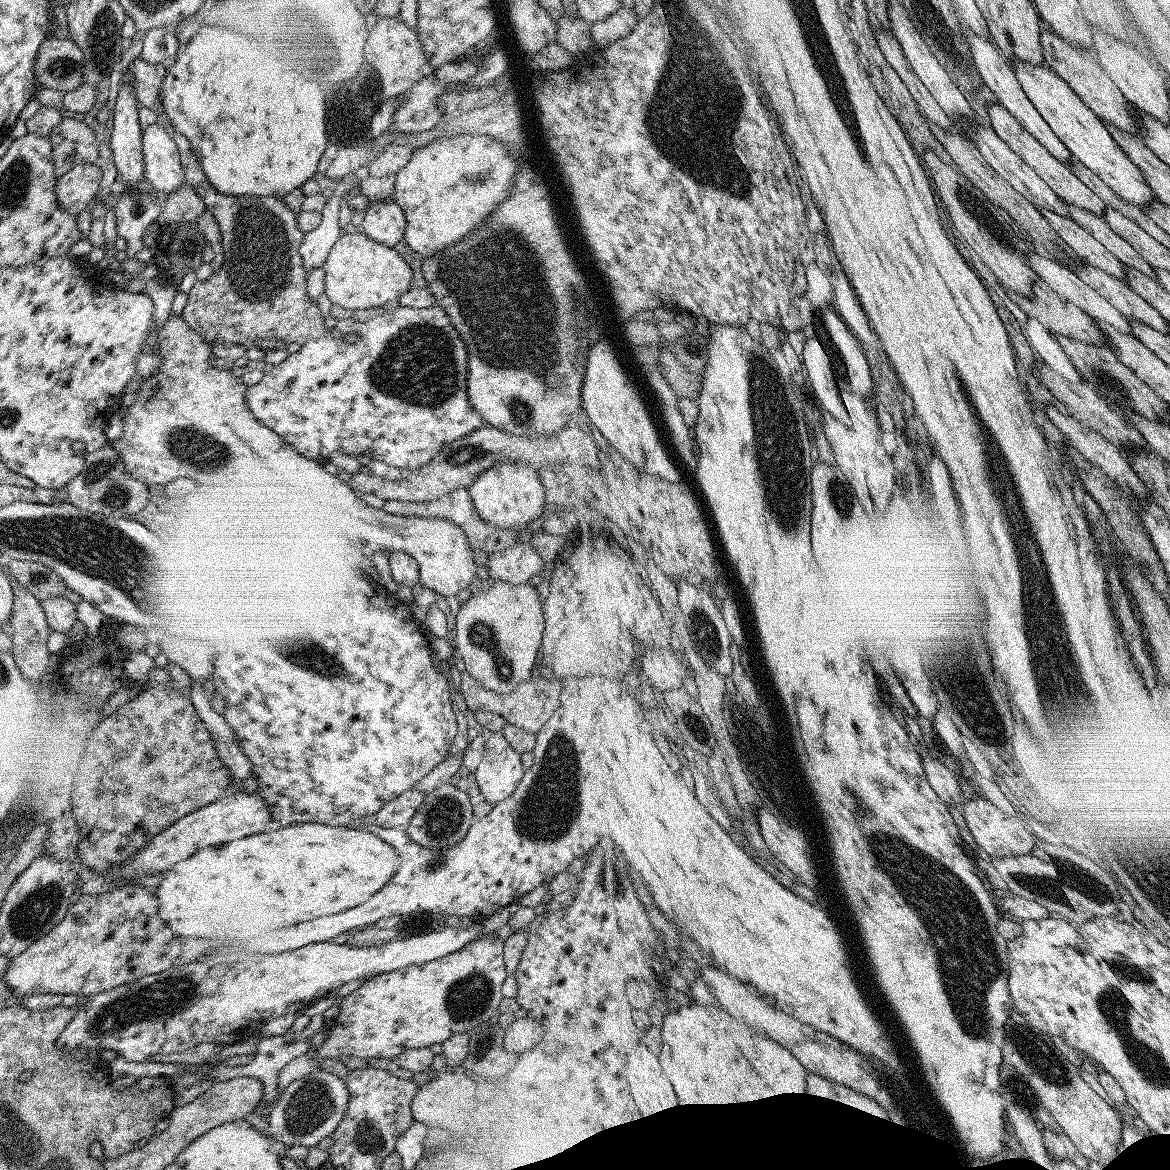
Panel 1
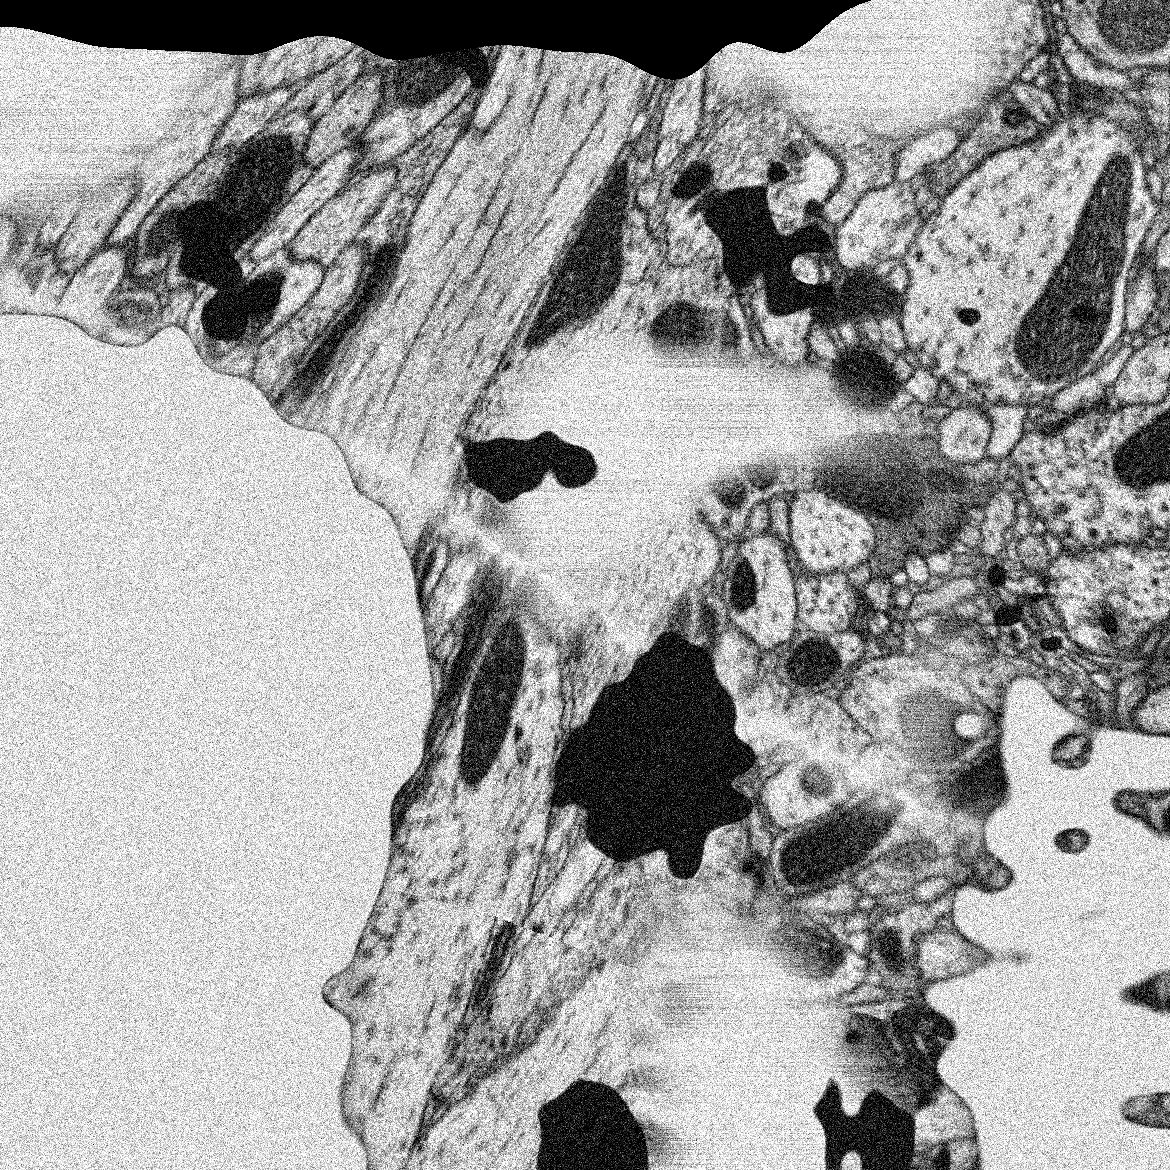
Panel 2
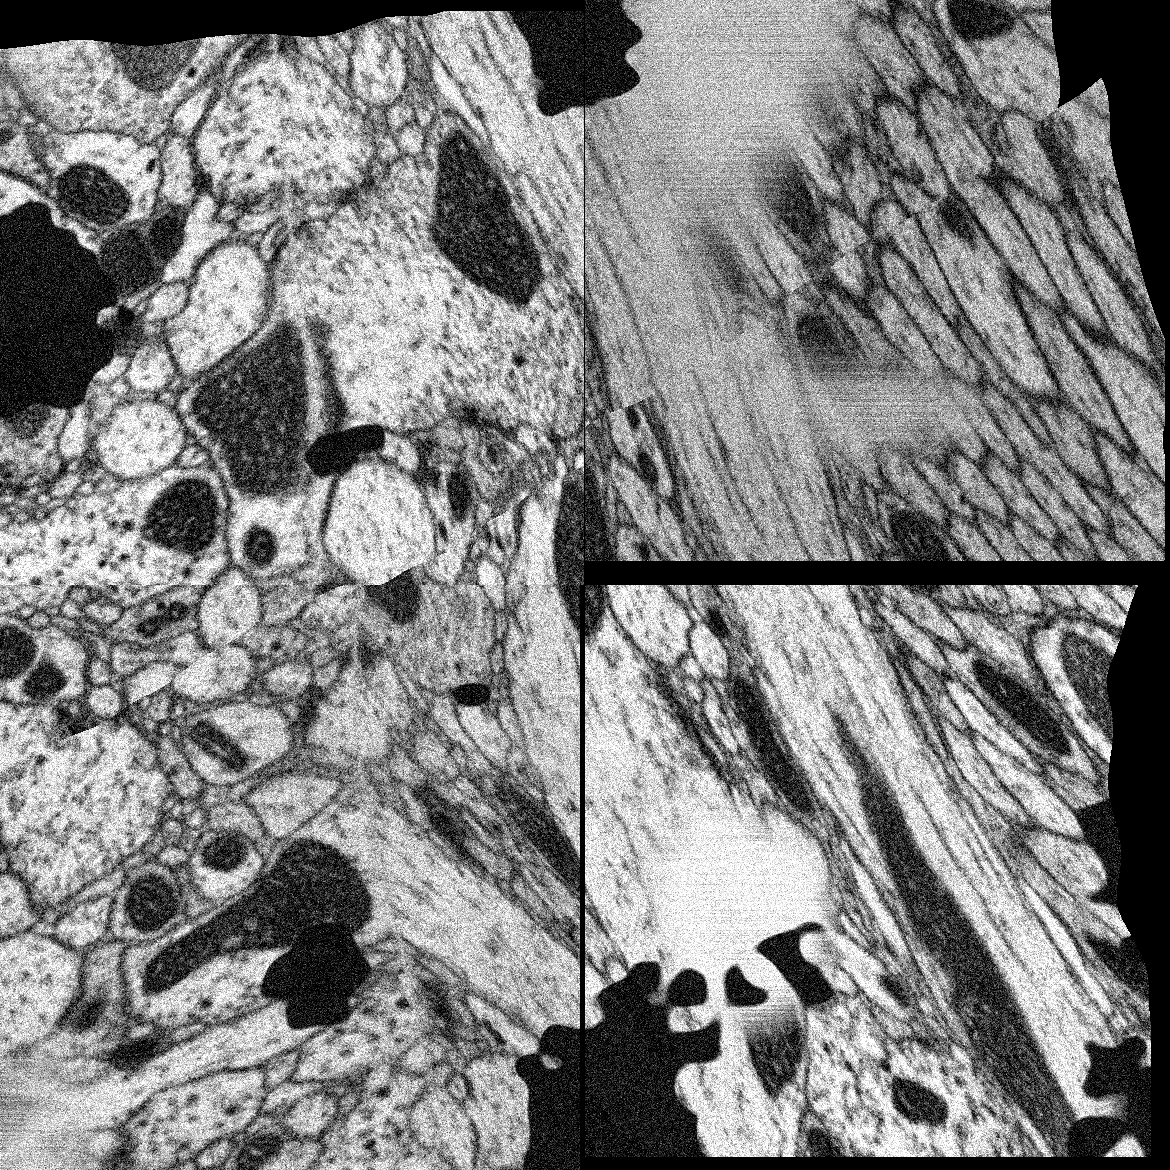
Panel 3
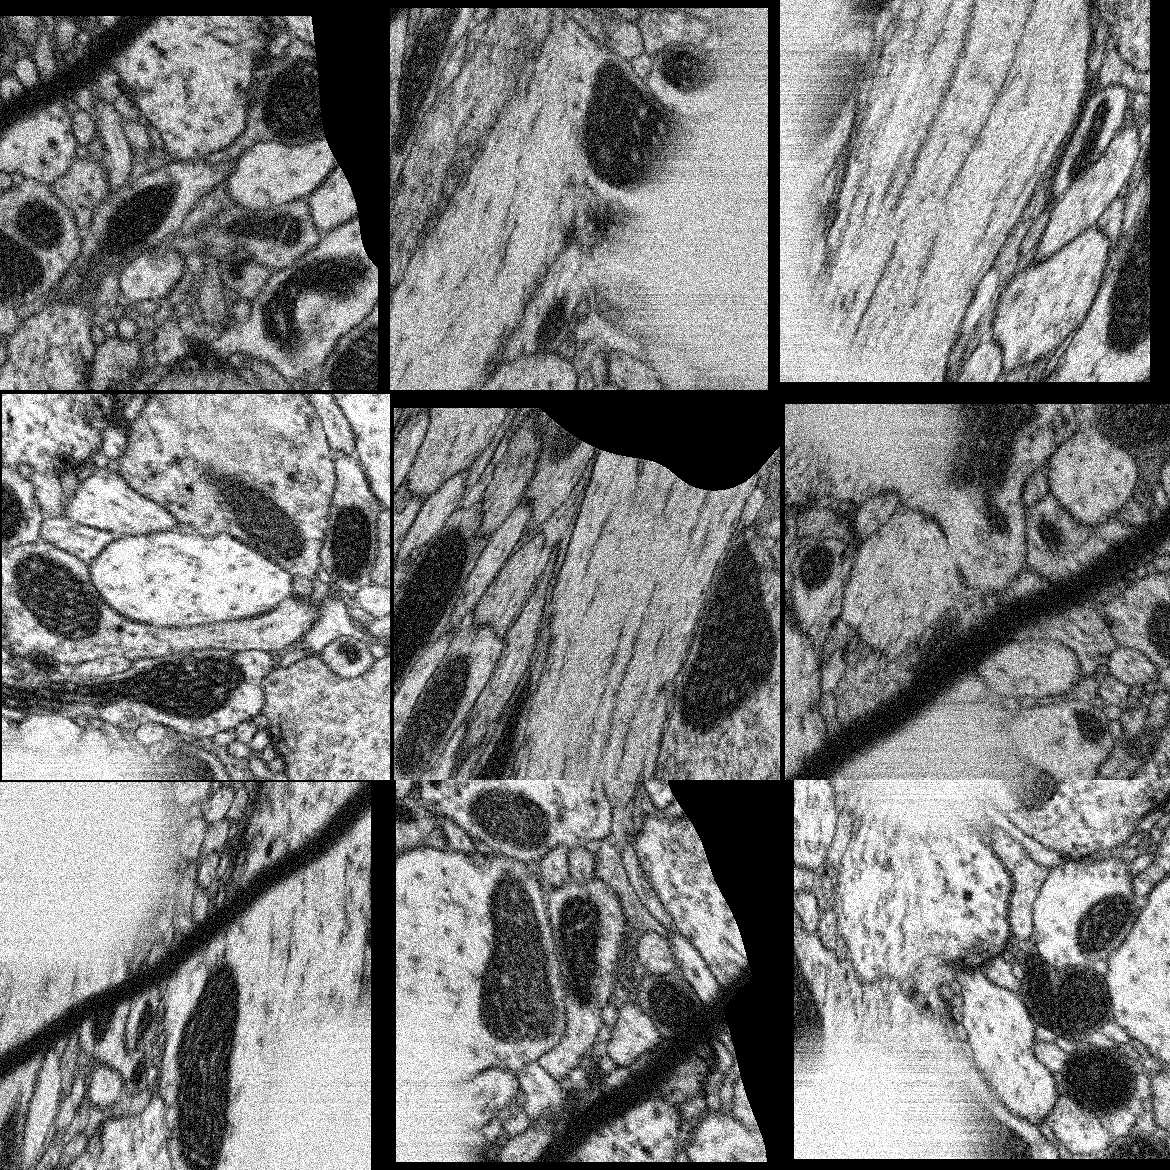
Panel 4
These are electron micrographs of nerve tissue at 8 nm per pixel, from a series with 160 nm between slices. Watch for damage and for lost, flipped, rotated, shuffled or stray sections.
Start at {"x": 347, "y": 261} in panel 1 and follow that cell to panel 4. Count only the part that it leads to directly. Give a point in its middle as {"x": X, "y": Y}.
{"x": 1091, "y": 478}

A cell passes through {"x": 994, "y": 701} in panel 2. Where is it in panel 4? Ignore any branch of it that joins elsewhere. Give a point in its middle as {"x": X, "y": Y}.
{"x": 87, "y": 184}

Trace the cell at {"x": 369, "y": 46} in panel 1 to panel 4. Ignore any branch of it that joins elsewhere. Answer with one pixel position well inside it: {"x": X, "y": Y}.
{"x": 1026, "y": 876}

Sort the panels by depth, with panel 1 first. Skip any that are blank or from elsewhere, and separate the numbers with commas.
1, 3, 4, 2

